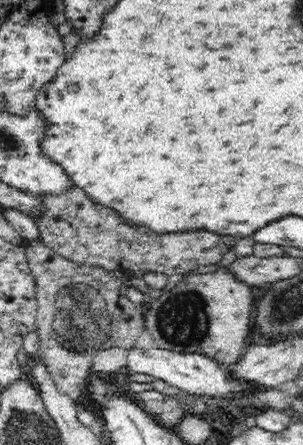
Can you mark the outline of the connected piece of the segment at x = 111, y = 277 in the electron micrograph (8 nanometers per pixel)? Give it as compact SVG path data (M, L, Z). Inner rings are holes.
M34 239L26 240L24 255L35 284L35 332L39 338L40 363L57 389L77 401L78 397L83 398L83 385L97 350L134 348L145 329L143 314L112 272L72 265Z

